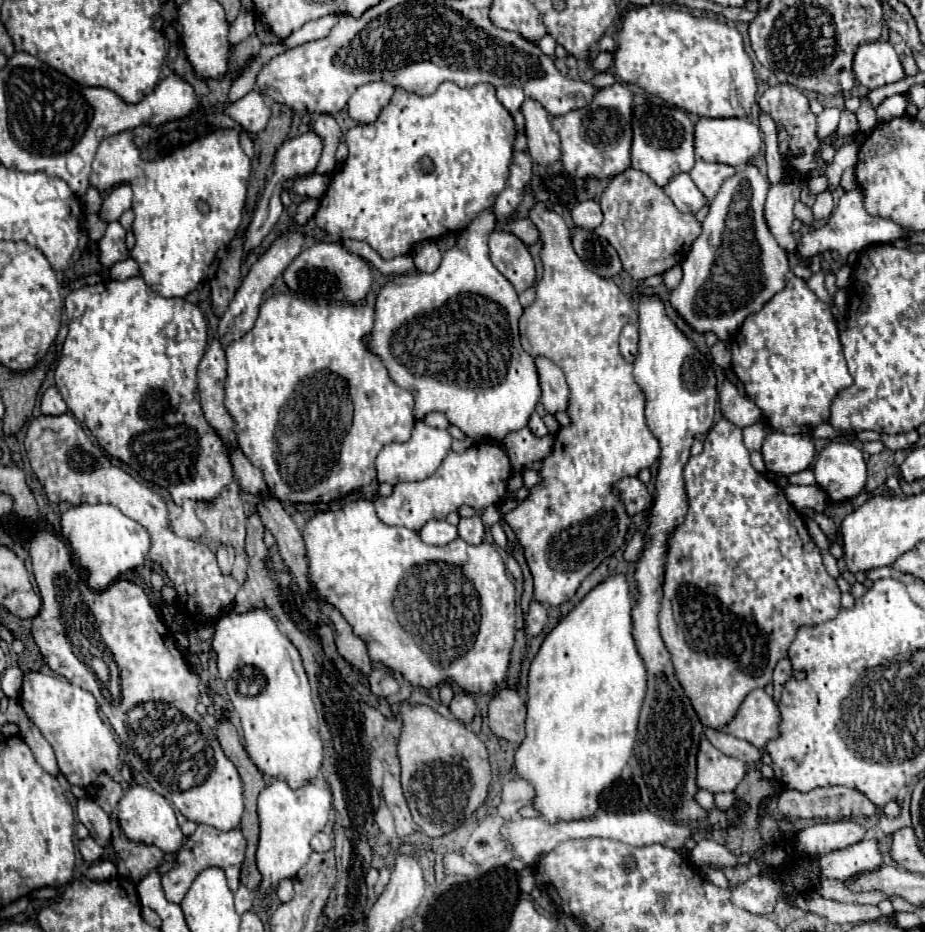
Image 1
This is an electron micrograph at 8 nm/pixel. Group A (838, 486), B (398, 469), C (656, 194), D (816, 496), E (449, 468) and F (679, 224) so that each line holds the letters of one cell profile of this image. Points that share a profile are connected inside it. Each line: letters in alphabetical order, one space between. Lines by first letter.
A
B
C F
D
E

